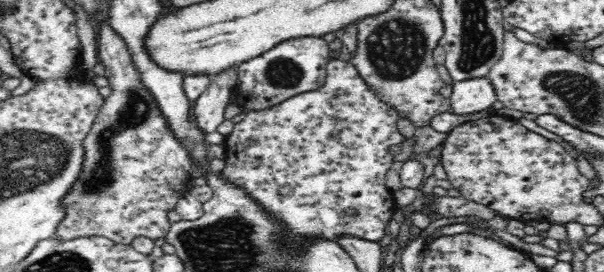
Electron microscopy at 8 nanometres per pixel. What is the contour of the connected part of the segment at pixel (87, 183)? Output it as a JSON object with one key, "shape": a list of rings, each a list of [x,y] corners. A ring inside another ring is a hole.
{"shape":[[[108,19],[101,21],[97,57],[105,67],[104,75],[112,91],[104,99],[87,137],[83,139],[83,163],[80,164],[79,175],[60,201],[64,219],[57,226],[55,237],[61,241],[101,236],[119,245],[129,246],[137,235],[149,237],[153,241],[161,239],[161,235],[167,235],[171,229],[169,212],[176,210],[177,203],[188,193],[193,167],[189,151],[170,126],[170,120],[162,114],[156,97],[152,92],[149,93],[149,87],[143,85],[127,49],[126,41],[111,27]]]}

